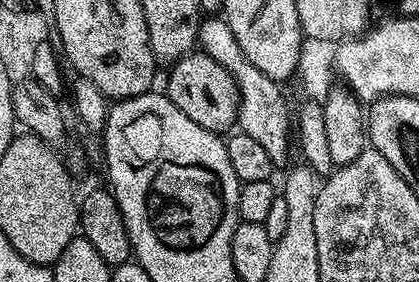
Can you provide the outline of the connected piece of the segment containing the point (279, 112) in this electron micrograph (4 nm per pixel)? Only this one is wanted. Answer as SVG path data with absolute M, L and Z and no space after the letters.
M207 17L199 24L198 46L208 55L213 57L235 78L235 84L239 87L239 117L238 130L245 132L253 141L258 141L269 153L272 164L279 165L287 159L287 135L292 134L293 125L289 120L289 111L283 104L283 91L276 80L265 77L257 65L253 65L241 53L241 45L237 45L237 37L233 37L233 29L229 29L226 18Z

